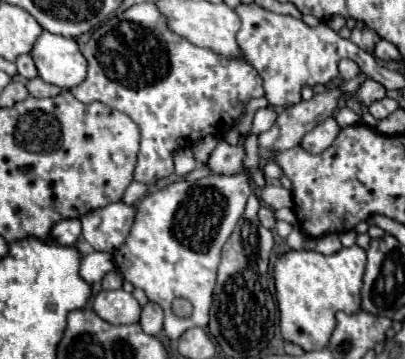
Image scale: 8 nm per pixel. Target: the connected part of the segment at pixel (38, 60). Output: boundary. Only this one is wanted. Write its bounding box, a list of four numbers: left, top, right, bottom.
[30,32,86,88]

